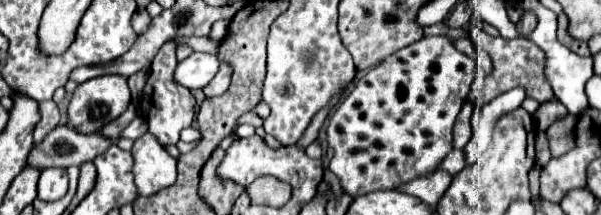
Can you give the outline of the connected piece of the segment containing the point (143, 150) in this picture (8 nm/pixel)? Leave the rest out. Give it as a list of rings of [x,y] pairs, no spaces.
[[[145,132],[133,144],[133,174],[141,196],[153,196],[163,188],[169,188],[177,180],[177,160],[169,156],[165,146],[151,134]]]

